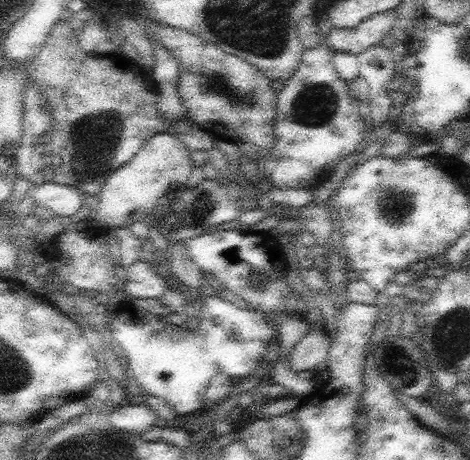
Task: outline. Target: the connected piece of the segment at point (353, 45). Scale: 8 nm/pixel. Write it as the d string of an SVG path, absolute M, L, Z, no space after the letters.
M398 7L376 14L352 28L333 28L328 33L330 50L350 52L357 57L360 56L368 48L380 43L385 34L392 34L397 19L397 9Z

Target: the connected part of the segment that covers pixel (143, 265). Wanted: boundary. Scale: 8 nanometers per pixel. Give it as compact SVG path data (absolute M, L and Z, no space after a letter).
M139 260L127 270L125 289L134 298L162 299L164 291L170 288L166 276L157 274L155 268L146 260Z

